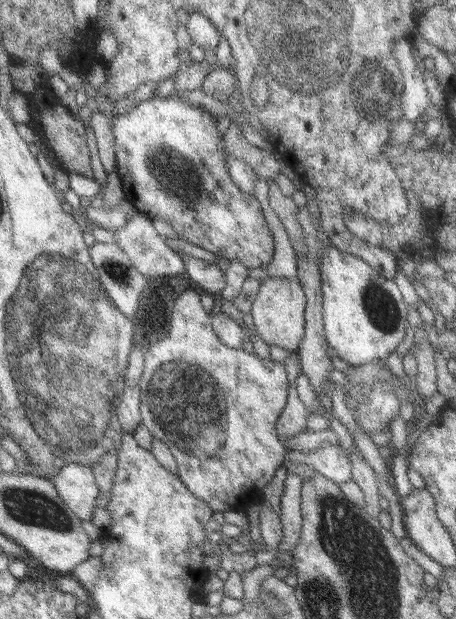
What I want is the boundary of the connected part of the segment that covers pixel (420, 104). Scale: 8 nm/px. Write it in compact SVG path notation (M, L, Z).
M399 38L391 46L391 53L401 73L400 119L415 123L422 119L430 101L426 85L419 70L419 64L413 60L413 47L408 38Z

